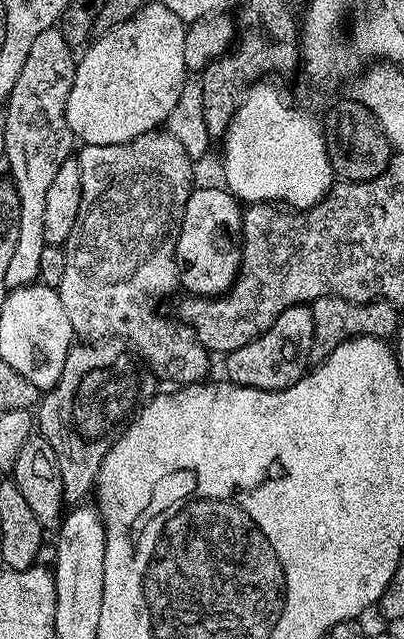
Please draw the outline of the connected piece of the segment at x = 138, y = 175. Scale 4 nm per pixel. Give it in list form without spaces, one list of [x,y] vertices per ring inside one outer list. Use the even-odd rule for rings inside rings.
[[[158,129],[119,145],[84,144],[75,158],[81,178],[79,214],[61,249],[63,269],[57,281],[60,300],[74,336],[85,341],[123,339],[136,350],[158,380],[180,386],[202,382],[208,376],[210,352],[198,343],[192,330],[172,329],[154,309],[155,304],[179,285],[175,249],[189,193],[195,187],[194,164],[188,153],[169,132]]]

